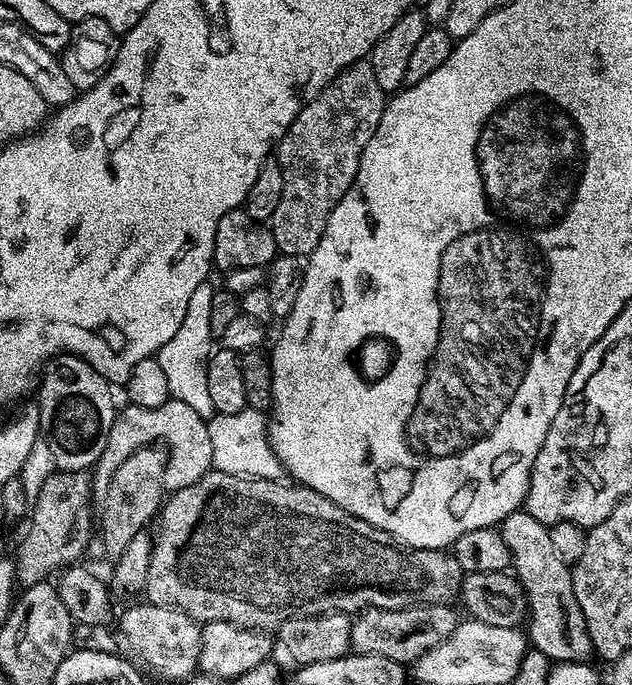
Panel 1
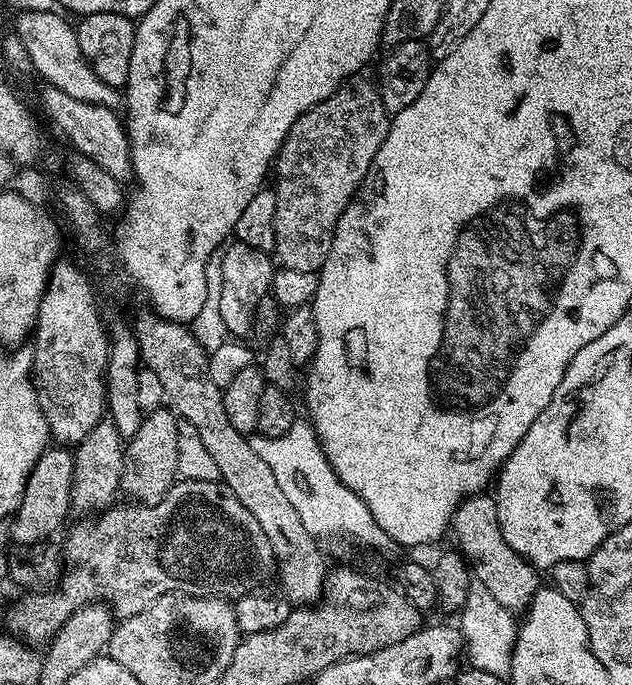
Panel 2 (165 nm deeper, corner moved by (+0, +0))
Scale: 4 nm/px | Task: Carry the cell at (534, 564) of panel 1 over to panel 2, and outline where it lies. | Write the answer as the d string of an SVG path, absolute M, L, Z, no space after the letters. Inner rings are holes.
M477 494L468 496L458 506L458 510L452 515L450 525L451 535L456 535L455 547L462 553L475 583L481 588L490 590L494 594L497 602L502 602L508 611L513 614L520 614L527 609L529 602L534 598L534 594L542 587L540 580L541 573L528 560L523 560L518 553L510 550L506 538L502 538L502 526L498 526L498 510L495 499L488 494Z

